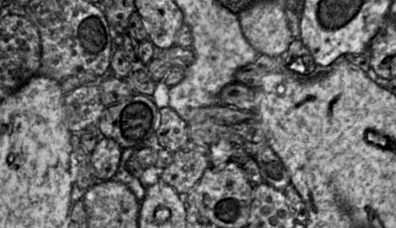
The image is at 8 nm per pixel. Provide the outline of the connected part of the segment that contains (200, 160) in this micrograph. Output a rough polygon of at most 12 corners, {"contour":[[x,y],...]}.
{"contour":[[189,140],[157,174],[185,197],[209,166],[209,146]]}

